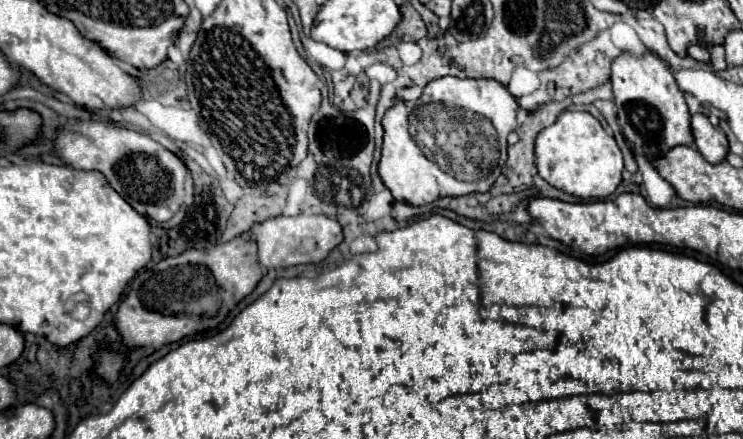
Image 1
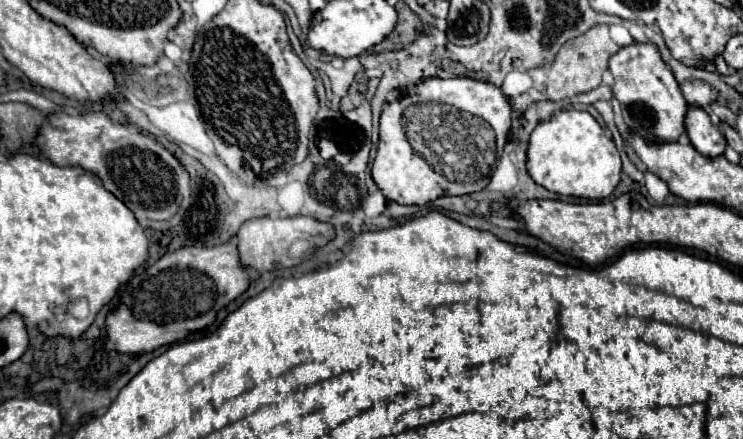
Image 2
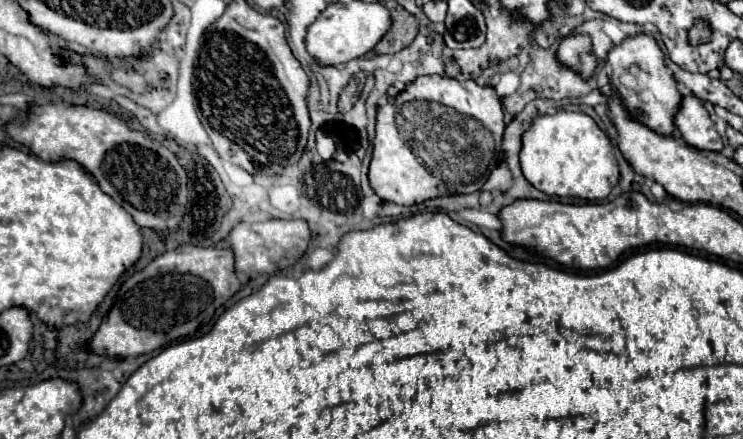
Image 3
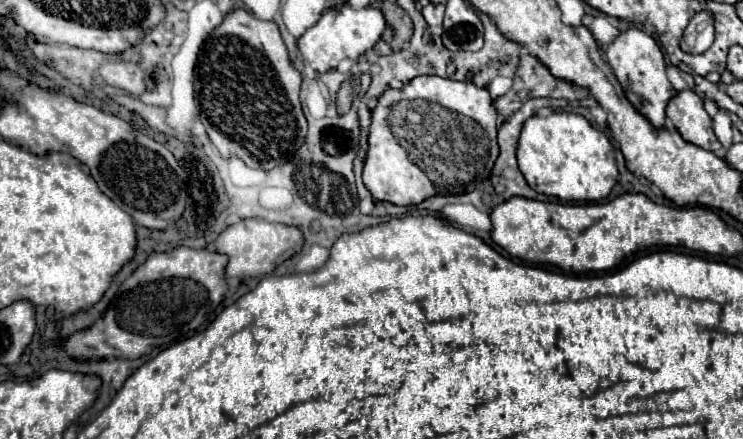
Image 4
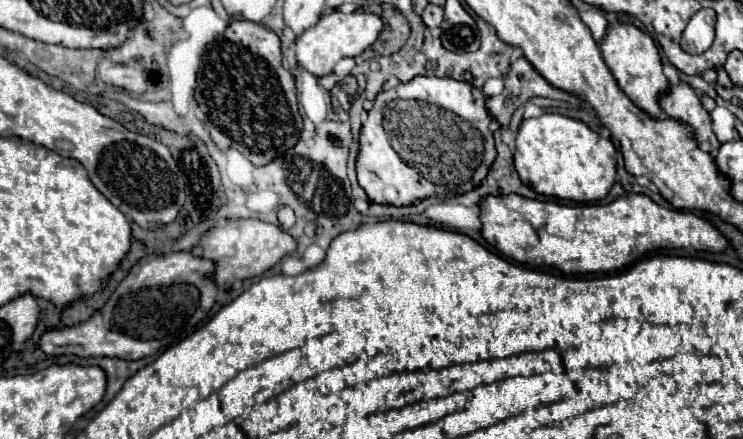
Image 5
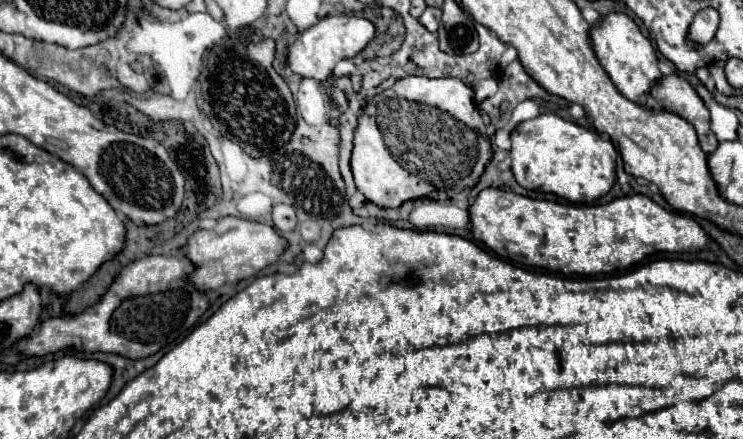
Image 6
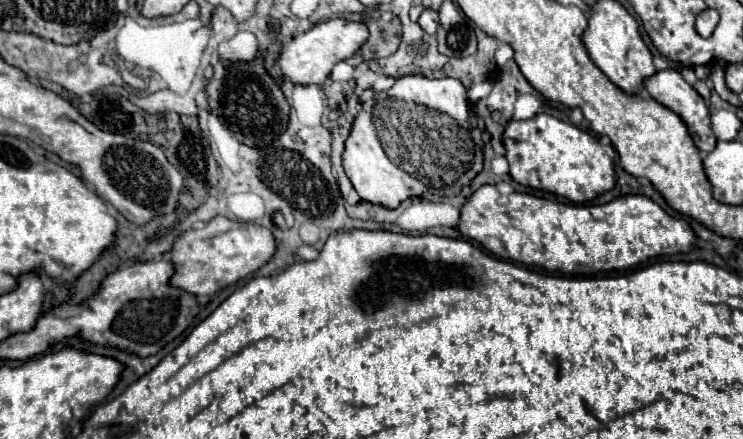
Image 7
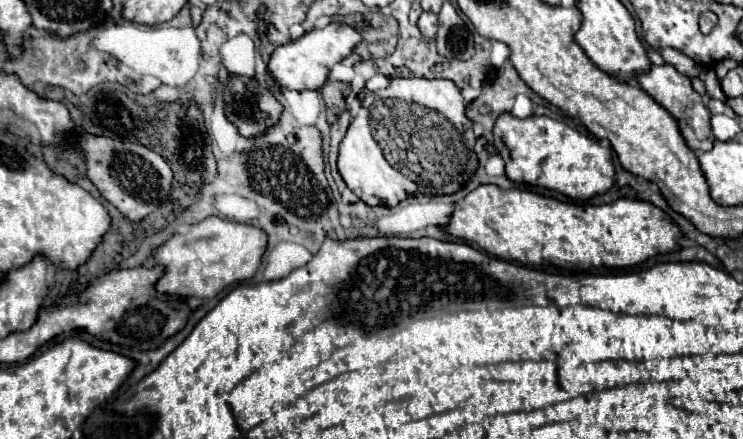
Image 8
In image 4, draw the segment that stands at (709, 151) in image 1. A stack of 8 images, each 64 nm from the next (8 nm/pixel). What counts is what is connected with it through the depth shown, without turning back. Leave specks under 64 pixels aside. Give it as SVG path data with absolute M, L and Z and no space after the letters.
M692 90L678 92L670 100L666 108L666 116L676 126L680 136L684 136L684 140L688 140L690 144L696 144L710 152L722 148L722 144L718 142L712 130L712 118L702 106L702 98L696 96Z

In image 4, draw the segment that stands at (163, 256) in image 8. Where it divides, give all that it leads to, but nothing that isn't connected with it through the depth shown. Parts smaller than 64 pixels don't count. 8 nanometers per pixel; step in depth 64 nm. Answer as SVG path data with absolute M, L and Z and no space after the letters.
M248 218L240 220L236 224L230 224L218 238L216 238L218 252L224 252L230 256L226 266L228 278L244 278L244 276L264 276L272 274L280 264L296 256L304 246L304 234L300 226L288 226L288 224L274 224L268 220Z

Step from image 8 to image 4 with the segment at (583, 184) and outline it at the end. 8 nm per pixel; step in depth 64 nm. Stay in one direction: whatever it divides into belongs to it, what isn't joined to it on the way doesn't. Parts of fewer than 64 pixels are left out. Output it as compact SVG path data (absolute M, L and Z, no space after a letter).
M552 112L546 118L528 118L520 134L516 156L526 182L536 192L560 200L604 200L618 180L614 148L608 136L574 112Z

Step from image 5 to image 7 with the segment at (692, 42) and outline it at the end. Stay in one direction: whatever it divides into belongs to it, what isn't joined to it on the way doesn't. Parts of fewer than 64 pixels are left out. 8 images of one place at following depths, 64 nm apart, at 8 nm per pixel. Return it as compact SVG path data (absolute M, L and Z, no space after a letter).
M707 9L696 16L696 32L698 32L700 36L708 38L708 36L710 36L710 32L713 32L713 29L712 31L710 29L710 22L712 24L713 21L710 20L715 20L715 15L717 14L715 14L714 9Z

